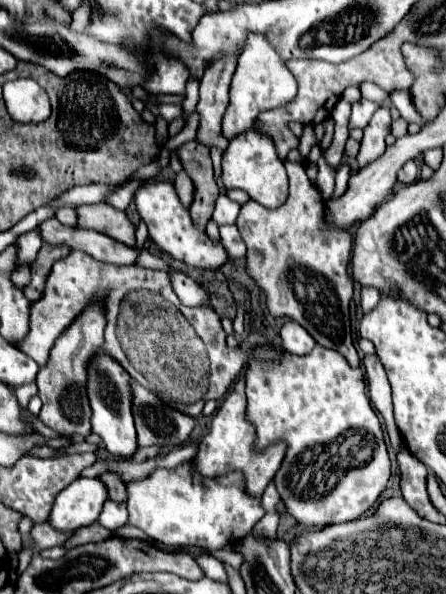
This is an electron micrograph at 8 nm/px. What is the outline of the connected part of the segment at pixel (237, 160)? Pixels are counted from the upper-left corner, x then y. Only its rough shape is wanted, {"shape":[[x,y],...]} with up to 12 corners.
{"shape":[[255,129],[229,141],[223,185],[265,207],[287,197],[287,173]]}

